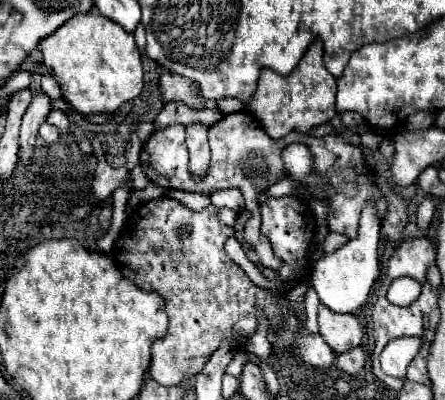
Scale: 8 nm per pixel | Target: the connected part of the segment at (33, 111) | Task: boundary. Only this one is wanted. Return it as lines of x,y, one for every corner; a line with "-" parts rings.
36,94
22,118
22,126
20,126
20,152
18,152
18,160
24,166
32,164
32,154
36,148
36,136
38,136
38,128
40,124
46,122
46,116
50,112
50,98
46,94

